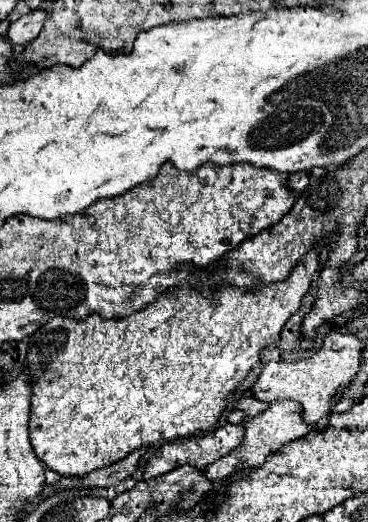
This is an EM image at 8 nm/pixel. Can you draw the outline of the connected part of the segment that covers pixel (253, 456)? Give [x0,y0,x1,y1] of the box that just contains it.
[206,401,312,481]

